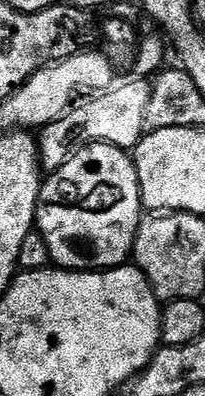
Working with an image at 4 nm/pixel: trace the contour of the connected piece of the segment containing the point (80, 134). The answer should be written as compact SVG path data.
M145 80L137 81L141 82L129 82L126 86L114 85L90 97L93 99L86 106L74 105L58 122L40 127L37 152L42 171L52 172L59 169L78 144L106 142L112 146L119 146L126 152L132 151L146 133L147 100L151 100L150 83Z

